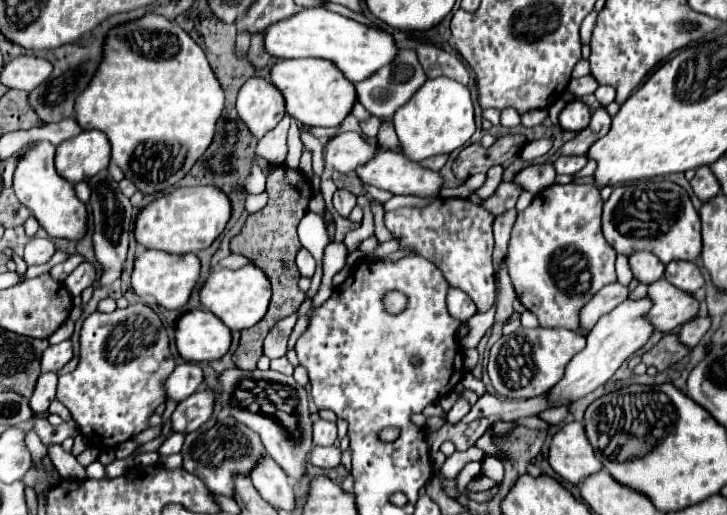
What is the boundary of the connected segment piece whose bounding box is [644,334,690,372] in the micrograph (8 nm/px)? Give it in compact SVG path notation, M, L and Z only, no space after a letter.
M666 334L652 350L648 350L644 354L644 364L646 366L654 366L658 372L666 370L668 366L672 366L674 362L682 360L690 350L682 346L682 342L678 342L676 334Z

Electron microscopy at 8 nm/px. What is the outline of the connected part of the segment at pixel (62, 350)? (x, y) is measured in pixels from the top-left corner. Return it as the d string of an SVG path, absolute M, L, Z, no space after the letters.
M64 340L56 346L48 346L42 356L42 372L58 372L64 364L68 364L74 356L72 342Z

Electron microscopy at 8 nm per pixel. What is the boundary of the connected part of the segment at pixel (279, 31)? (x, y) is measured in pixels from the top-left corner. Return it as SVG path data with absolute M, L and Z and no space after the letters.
M326 8L300 10L298 14L292 14L290 18L268 26L264 34L264 50L278 60L306 56L330 60L338 70L342 70L344 78L352 84L370 78L374 70L380 70L382 66L390 64L394 60L394 54L398 52L398 48L394 46L394 38L388 32L368 28Z

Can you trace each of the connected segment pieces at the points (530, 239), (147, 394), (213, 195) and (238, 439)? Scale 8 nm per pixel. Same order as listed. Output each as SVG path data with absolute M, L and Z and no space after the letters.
M552 184L540 194L536 194L532 204L524 212L518 212L504 260L506 260L508 276L516 288L518 300L532 314L538 316L540 326L568 328L582 336L590 332L590 330L582 330L580 326L580 318L578 318L580 310L592 300L592 296L600 288L616 282L616 270L614 270L616 252L602 236L600 214L602 214L602 198L600 198L600 190L594 184Z
M138 302L124 310L114 310L112 314L94 312L84 320L80 332L80 364L74 372L58 378L56 400L70 410L80 434L88 438L92 446L114 448L126 440L132 440L136 434L150 426L150 416L162 402L166 402L164 382L174 366L176 362L168 346L166 328L152 308Z
M190 186L190 188L174 188L166 196L146 204L134 226L134 238L144 248L164 250L172 254L198 252L208 248L220 232L226 228L230 220L230 200L216 186Z
M212 416L206 424L202 424L198 430L186 434L186 442L182 446L184 456L184 468L202 478L206 486L220 496L234 498L234 476L246 474L256 468L256 464L266 456L266 448L260 440L260 436L250 430L248 426L240 424L232 416Z

